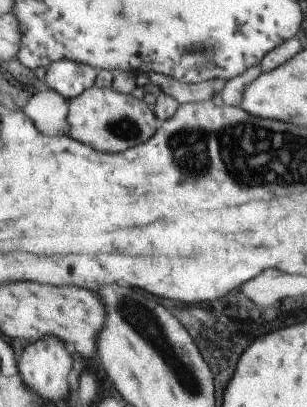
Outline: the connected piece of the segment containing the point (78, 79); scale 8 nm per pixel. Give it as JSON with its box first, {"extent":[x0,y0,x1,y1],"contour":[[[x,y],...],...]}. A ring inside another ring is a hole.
{"extent":[45,59,98,99],"contour":[[[61,59],[46,68],[45,81],[52,90],[73,99],[94,86],[97,74],[98,70],[87,63]]]}

